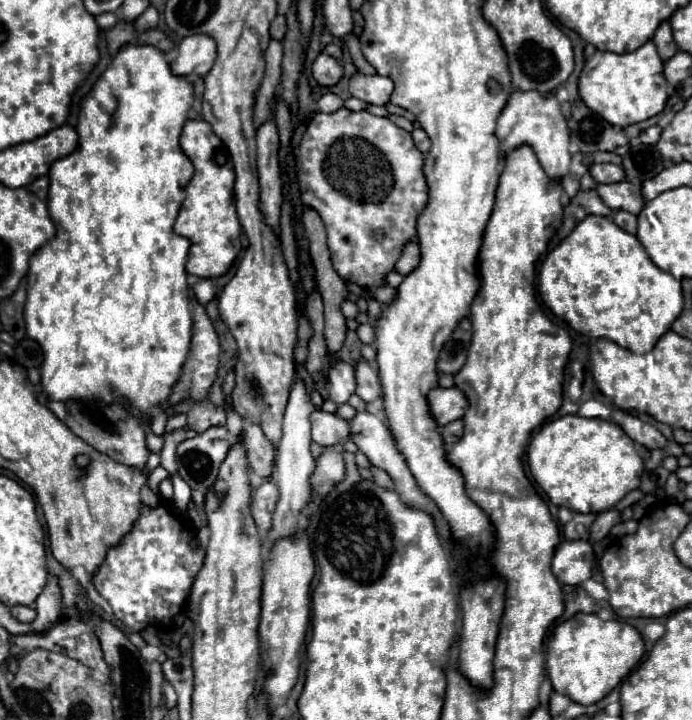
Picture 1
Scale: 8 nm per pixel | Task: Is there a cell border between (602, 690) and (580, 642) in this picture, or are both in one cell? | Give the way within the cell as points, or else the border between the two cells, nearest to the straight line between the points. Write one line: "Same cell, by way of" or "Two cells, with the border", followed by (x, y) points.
Same cell, by way of (584, 664)

